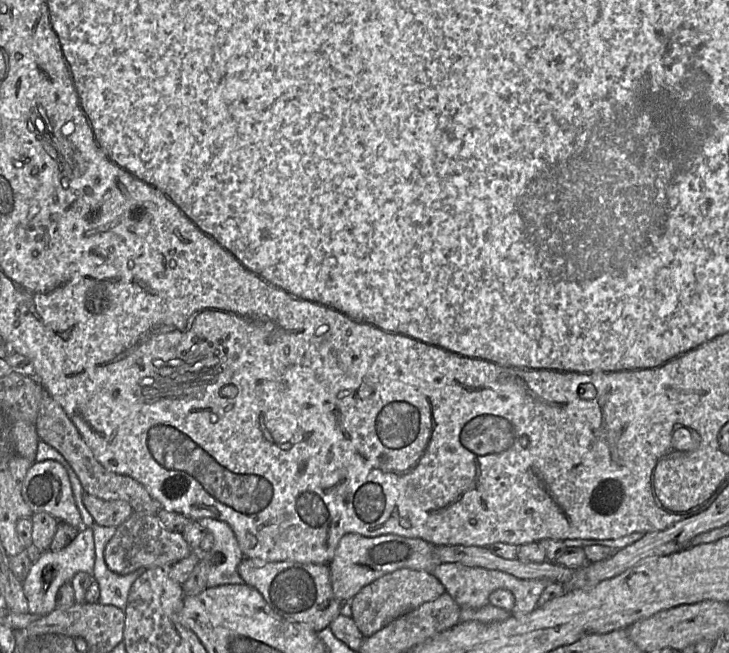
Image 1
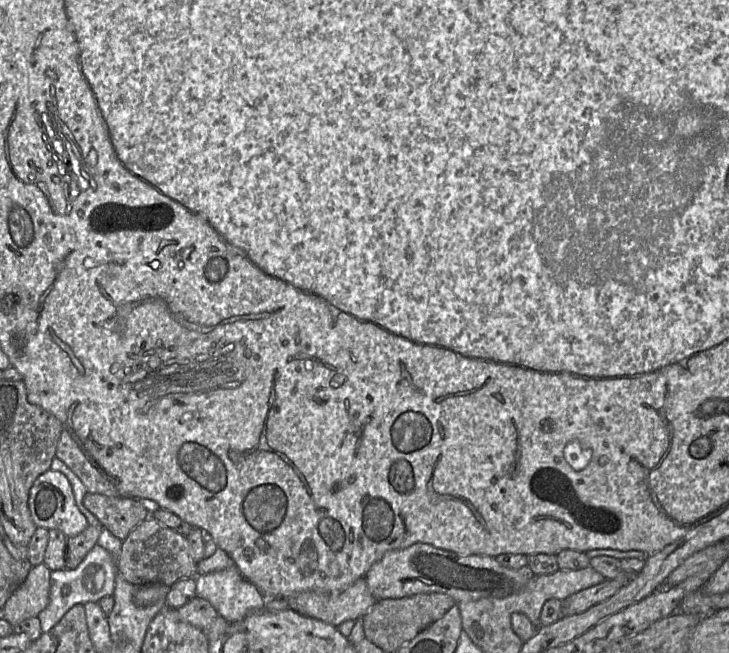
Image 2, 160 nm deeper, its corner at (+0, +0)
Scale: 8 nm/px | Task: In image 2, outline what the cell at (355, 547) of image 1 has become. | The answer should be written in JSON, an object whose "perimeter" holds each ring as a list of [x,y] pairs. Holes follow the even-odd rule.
{"perimeter":[[[415,543],[404,549],[388,551],[375,562],[364,576],[367,587],[377,599],[398,599],[417,594],[442,593],[451,597],[455,604],[476,601],[481,598],[505,598],[519,593],[531,581],[534,573],[528,567],[513,570],[499,564],[495,558],[484,555],[458,555],[430,544]]]}

